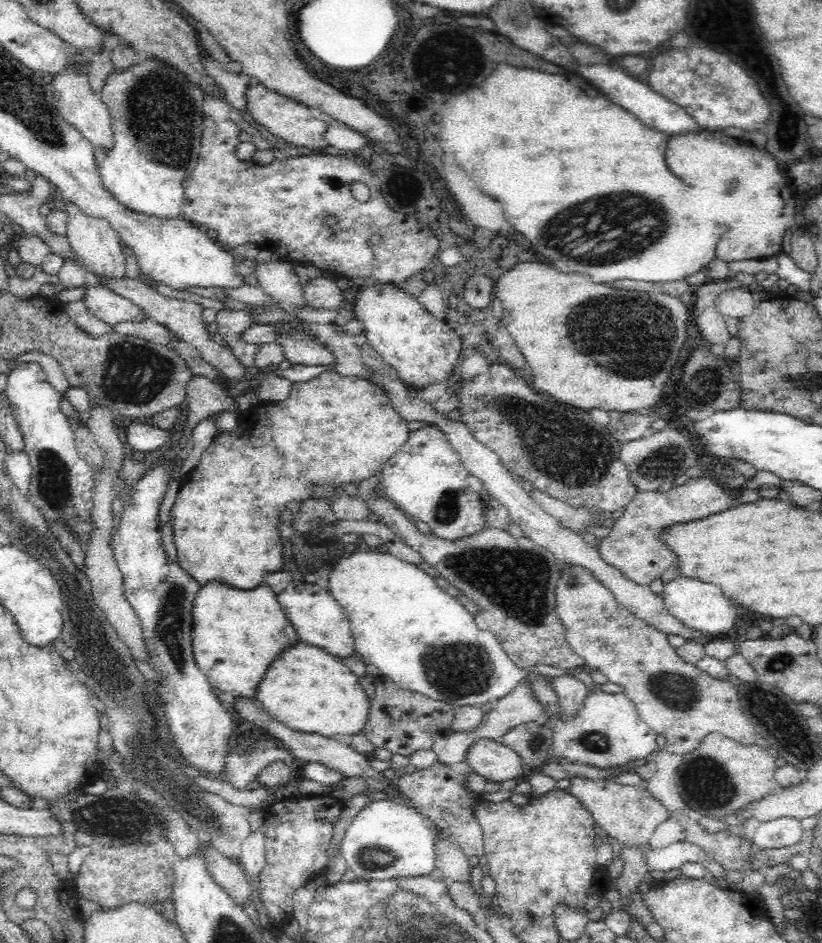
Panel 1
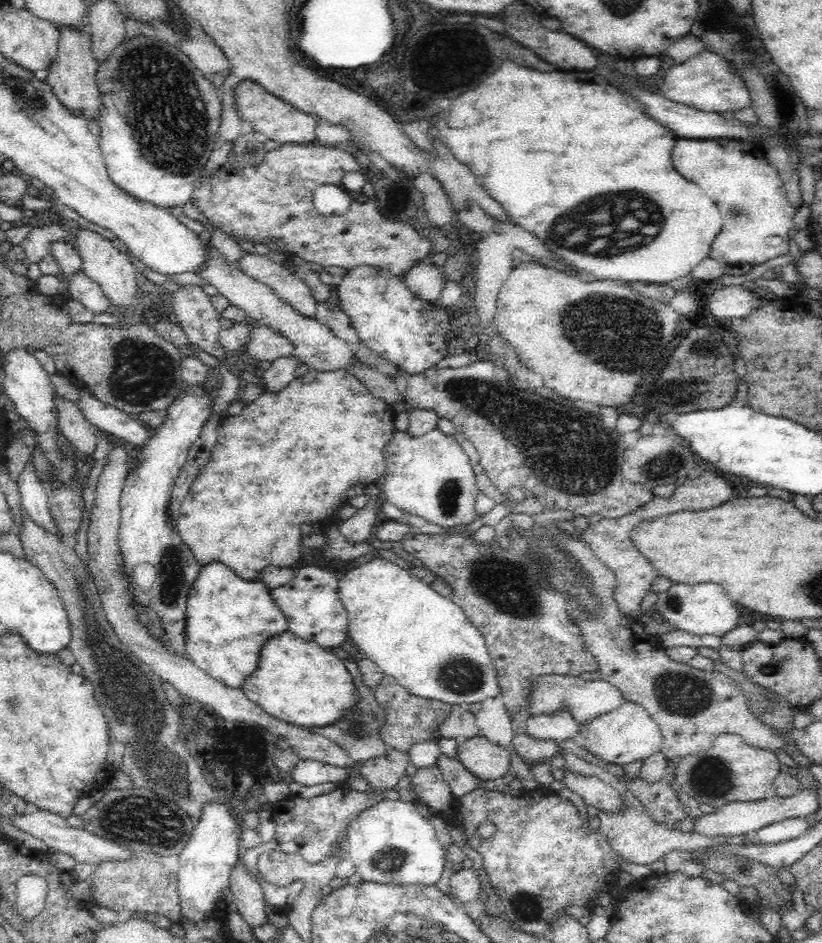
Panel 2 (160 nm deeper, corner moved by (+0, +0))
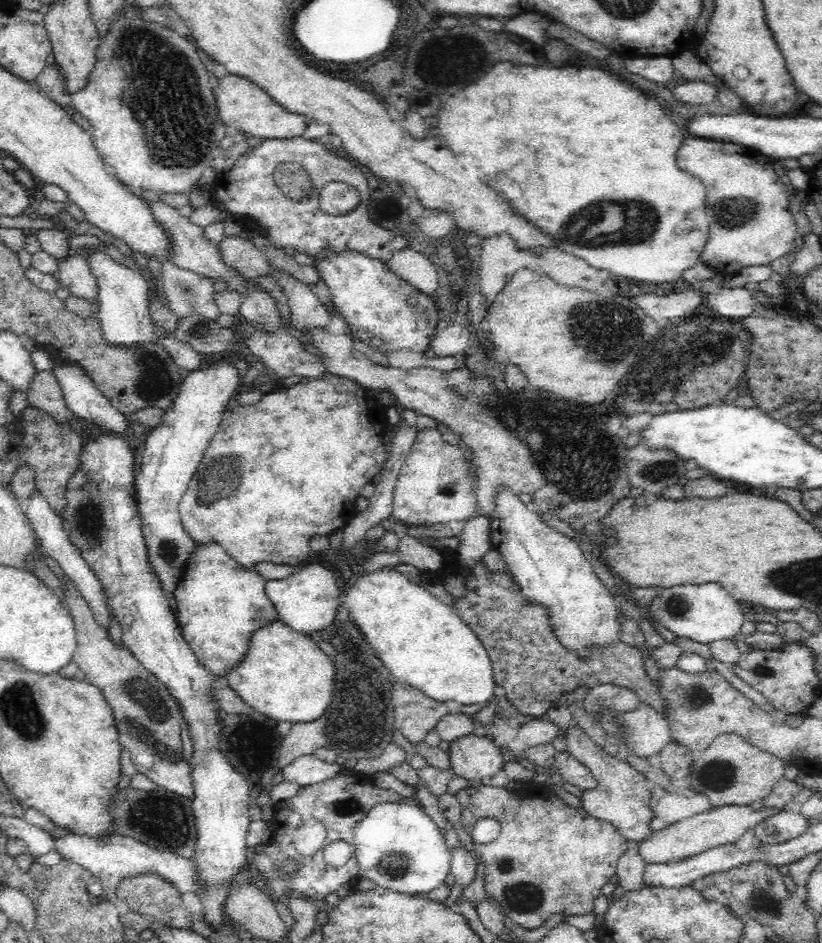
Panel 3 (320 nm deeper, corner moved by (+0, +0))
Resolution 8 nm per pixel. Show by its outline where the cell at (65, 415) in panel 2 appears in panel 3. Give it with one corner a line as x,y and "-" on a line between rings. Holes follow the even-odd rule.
34,370
35,376
27,390
28,400
32,407
51,415
58,423
72,424
76,418
67,410
63,391
52,370

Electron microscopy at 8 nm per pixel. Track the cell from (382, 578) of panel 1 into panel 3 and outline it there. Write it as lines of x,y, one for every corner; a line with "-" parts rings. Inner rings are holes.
389,567
366,573
346,592
346,608
369,646
375,650
384,666
402,682
421,690
428,698
440,702
453,700
460,704
484,704
494,695
495,680
487,650
452,607
436,600
426,589
410,583
408,577

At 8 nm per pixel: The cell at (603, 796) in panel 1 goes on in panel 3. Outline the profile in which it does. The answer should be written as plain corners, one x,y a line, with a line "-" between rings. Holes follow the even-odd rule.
556,750
554,768
560,772
563,780
577,786
581,791
590,790
596,786
596,779
591,770
576,760
568,751

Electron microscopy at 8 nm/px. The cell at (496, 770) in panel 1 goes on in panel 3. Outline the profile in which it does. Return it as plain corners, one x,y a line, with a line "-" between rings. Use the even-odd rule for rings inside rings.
488,736
460,737
448,746
450,774
471,783
487,782
502,766
508,755

